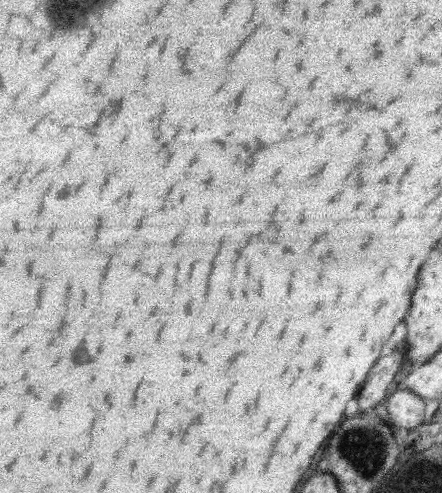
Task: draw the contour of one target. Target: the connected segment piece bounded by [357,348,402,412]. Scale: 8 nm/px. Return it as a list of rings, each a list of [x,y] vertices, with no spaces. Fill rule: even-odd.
[[[393,348],[391,354],[379,358],[371,366],[371,370],[359,390],[359,396],[357,396],[359,412],[374,408],[381,399],[385,399],[385,388],[391,384],[393,376],[399,371],[399,366],[402,363],[401,358],[401,353]]]

